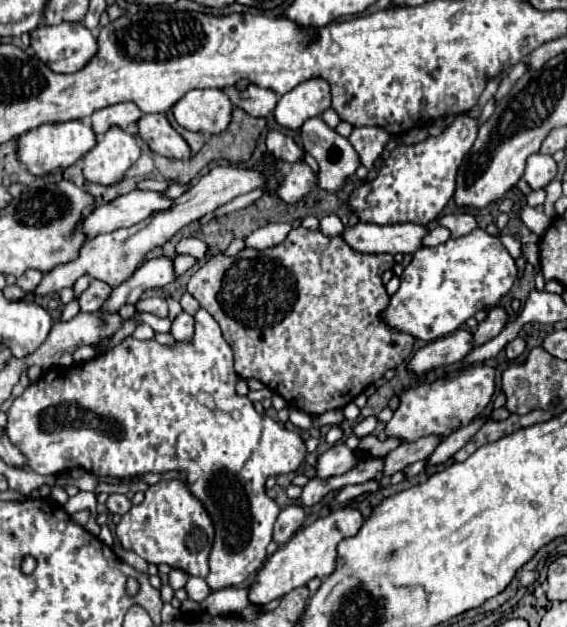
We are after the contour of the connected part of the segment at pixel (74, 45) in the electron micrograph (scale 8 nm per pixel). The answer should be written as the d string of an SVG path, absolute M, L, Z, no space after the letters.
M60 22L54 26L40 24L36 30L30 32L32 38L32 48L36 56L52 70L58 74L72 74L82 70L98 52L98 38L82 24L82 22Z

